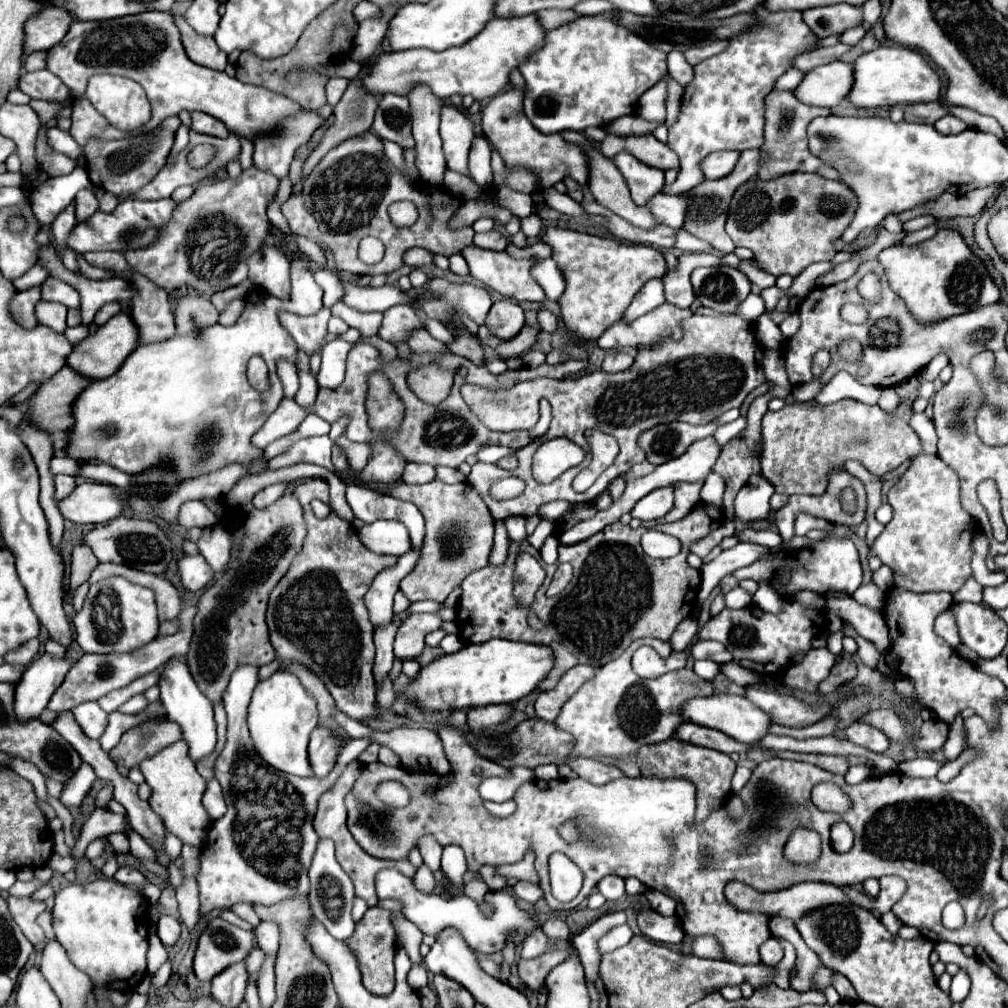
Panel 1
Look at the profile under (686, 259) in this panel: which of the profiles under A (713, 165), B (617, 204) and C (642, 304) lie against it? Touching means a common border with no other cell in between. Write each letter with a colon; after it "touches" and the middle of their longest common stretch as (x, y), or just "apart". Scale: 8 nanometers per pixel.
A: apart
B: apart
C: touches (663, 289)

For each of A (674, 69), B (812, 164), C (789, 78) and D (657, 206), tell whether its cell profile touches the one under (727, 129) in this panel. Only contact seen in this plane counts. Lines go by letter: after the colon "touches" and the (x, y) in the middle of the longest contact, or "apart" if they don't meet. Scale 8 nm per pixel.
A: touches (692, 78)
B: touches (764, 119)
C: touches (779, 77)
D: touches (672, 193)

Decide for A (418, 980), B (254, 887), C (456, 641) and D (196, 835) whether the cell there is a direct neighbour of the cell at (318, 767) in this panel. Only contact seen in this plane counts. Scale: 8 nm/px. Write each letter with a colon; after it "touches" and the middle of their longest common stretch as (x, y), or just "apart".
A: apart
B: touches (331, 769)
C: apart
D: apart

